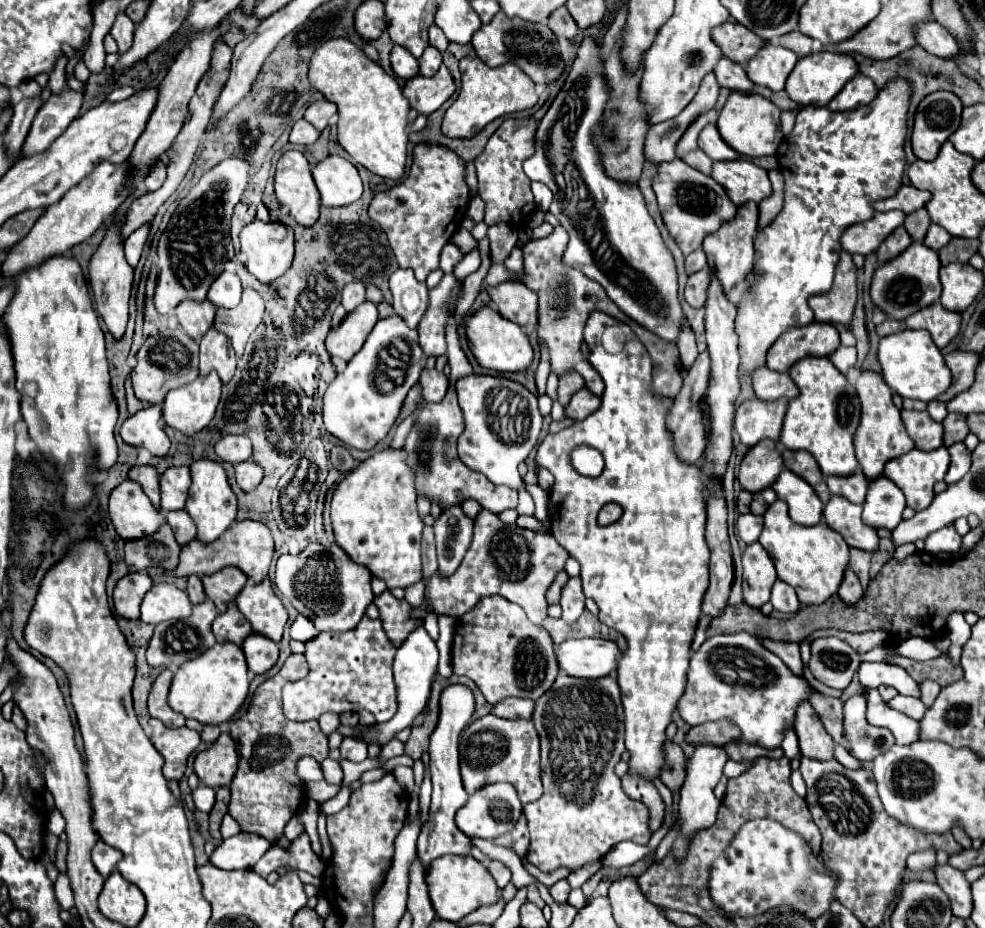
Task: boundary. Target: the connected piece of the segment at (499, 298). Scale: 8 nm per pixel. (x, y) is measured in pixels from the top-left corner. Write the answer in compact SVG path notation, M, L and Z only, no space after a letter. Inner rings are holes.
M505 281L497 287L487 287L487 293L505 319L521 327L537 327L537 293L525 283Z

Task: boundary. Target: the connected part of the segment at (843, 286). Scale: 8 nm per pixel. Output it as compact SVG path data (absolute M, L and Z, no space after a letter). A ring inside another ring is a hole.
M847 251L841 253L831 291L811 297L809 305L815 313L815 321L851 323L857 305L857 267Z

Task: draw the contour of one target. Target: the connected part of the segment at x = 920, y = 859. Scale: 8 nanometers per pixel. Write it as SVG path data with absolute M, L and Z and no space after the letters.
M929 851L929 853L913 853L907 859L909 871L931 871L933 865L935 865L935 851Z

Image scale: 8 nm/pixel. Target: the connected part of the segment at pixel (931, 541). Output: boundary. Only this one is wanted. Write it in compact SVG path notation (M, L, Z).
M947 525L925 539L925 551L929 551L931 555L937 555L941 551L955 553L959 547L961 547L961 535L955 531L953 525Z

